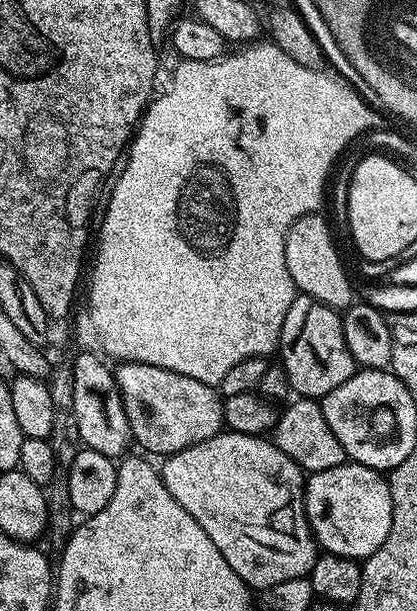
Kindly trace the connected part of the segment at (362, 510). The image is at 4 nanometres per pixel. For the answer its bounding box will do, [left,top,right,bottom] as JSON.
[303,460,393,559]

